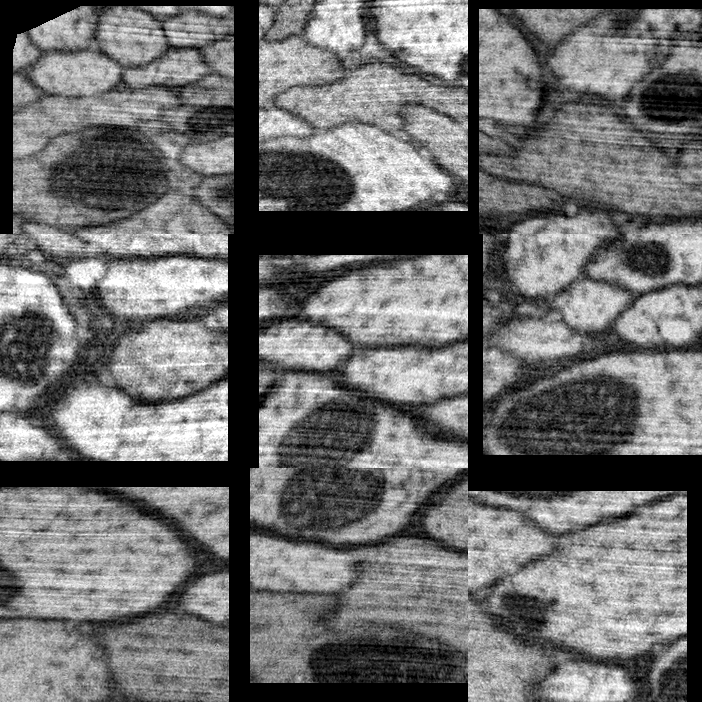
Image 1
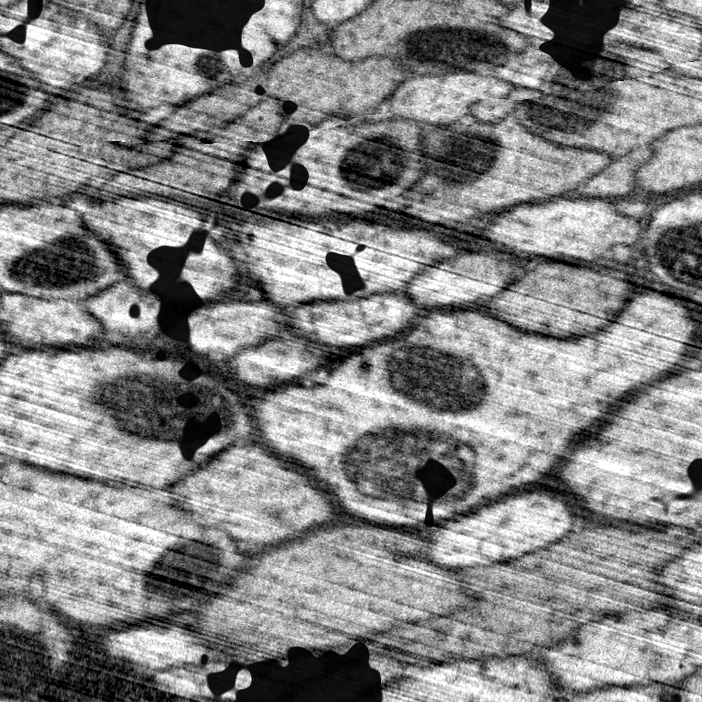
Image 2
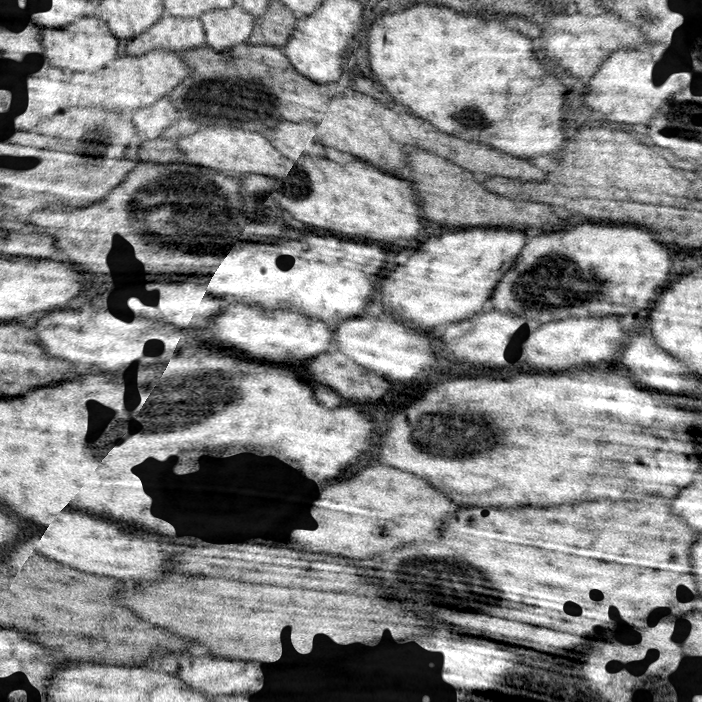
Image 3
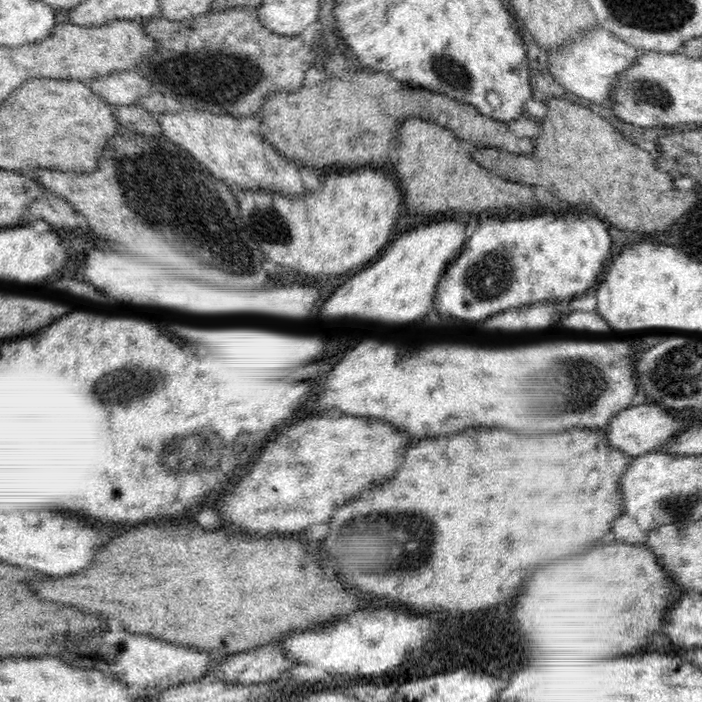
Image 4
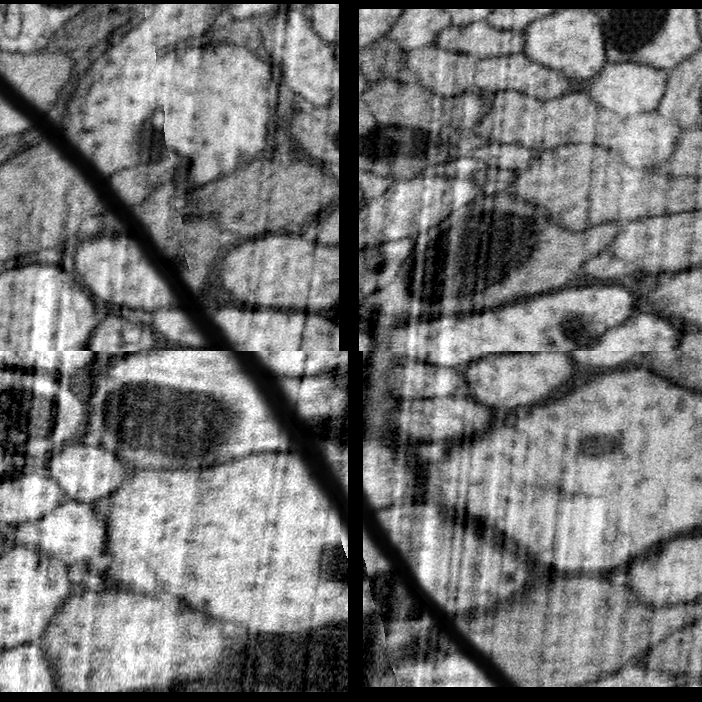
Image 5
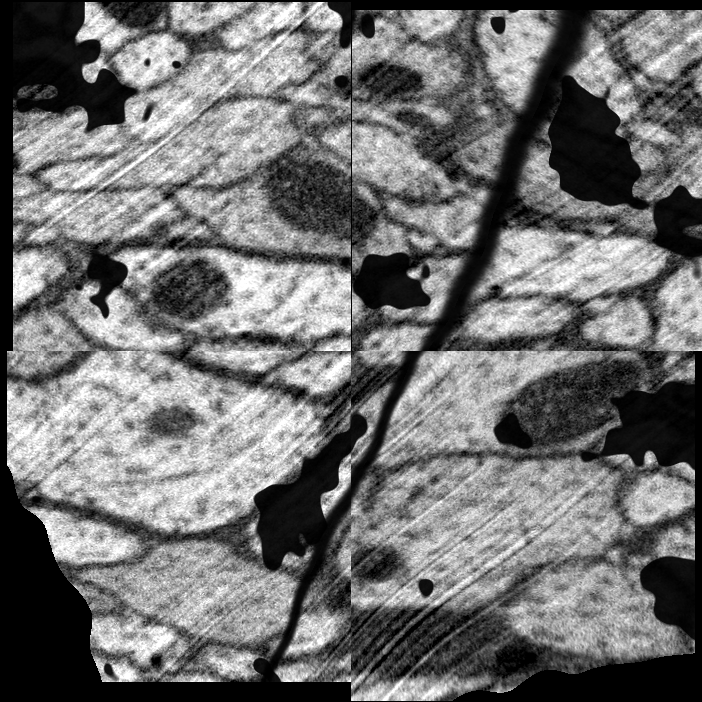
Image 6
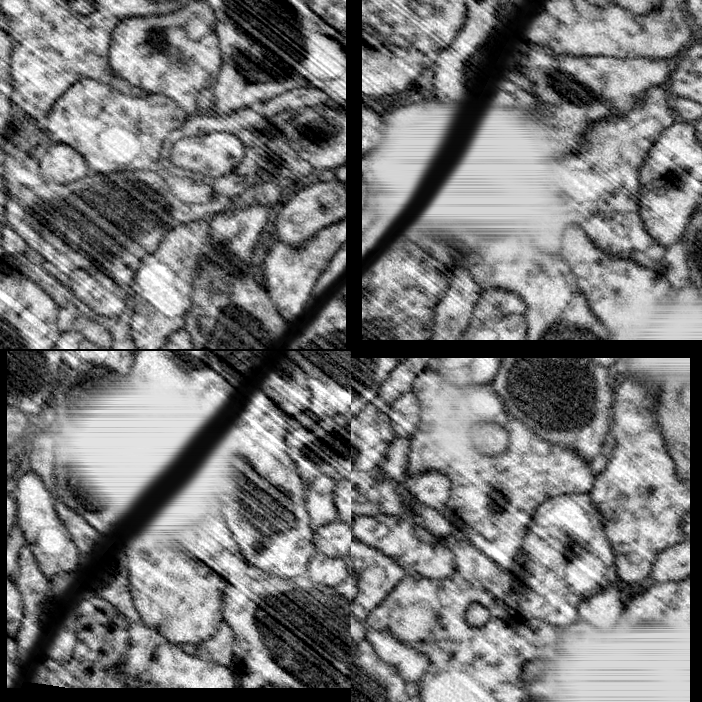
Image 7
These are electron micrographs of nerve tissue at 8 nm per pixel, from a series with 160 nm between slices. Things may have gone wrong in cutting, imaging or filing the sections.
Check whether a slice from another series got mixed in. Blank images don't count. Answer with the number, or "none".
7

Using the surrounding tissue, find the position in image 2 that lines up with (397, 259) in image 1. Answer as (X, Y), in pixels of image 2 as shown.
(323, 215)

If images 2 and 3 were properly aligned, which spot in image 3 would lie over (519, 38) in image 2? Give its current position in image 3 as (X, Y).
(155, 86)

